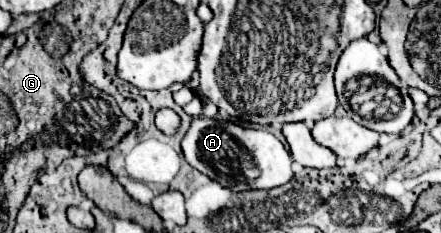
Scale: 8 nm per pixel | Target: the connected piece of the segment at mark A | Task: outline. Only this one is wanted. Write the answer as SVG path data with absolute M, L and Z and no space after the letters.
M197 118L191 122L191 128L183 138L181 148L185 160L193 168L197 168L199 172L233 192L271 190L275 186L287 184L293 178L293 160L289 150L265 130L243 128L233 122Z

